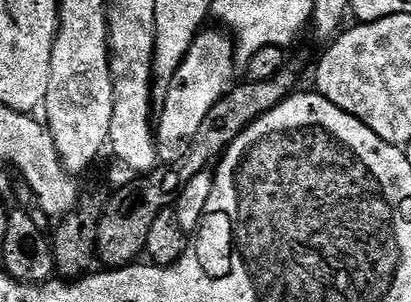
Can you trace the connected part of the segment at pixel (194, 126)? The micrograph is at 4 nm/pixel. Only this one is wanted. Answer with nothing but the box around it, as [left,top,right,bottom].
[156,29,236,165]

